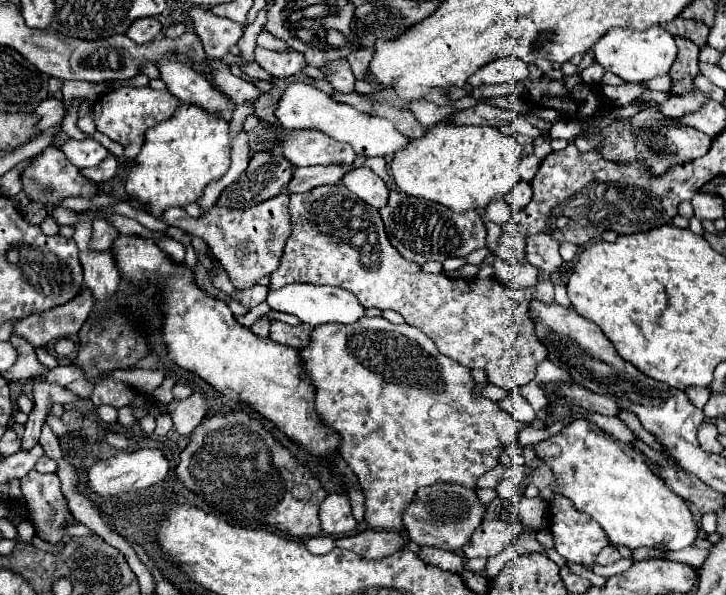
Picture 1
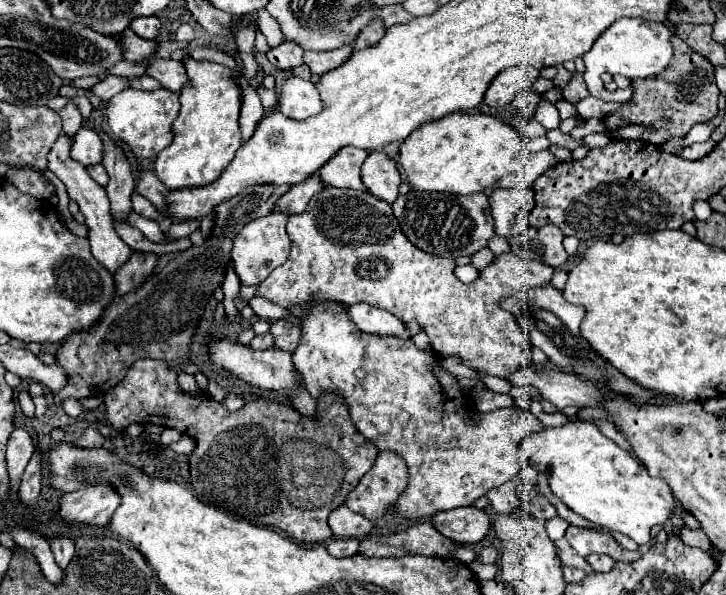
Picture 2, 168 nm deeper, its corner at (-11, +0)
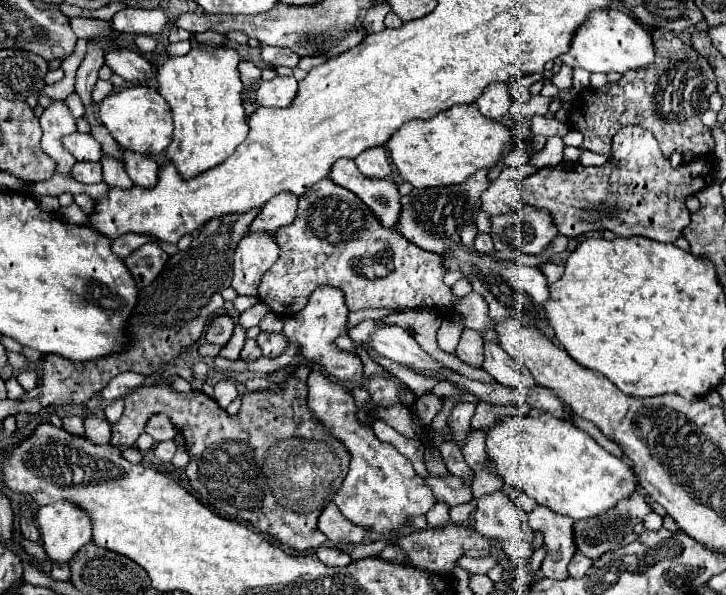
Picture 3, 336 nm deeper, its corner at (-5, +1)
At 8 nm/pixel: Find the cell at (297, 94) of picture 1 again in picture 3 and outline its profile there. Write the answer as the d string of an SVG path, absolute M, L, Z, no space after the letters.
M276 76L272 80L260 80L254 88L254 102L258 106L286 108L292 104L298 92L298 82L292 76Z

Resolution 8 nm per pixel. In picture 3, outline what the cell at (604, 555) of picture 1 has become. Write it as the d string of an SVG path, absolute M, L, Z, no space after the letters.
M576 552L574 558L572 558L570 564L568 564L568 576L570 576L570 578L582 578L582 574L586 574L586 570L588 570L590 566L592 566L592 560L586 558L584 554Z

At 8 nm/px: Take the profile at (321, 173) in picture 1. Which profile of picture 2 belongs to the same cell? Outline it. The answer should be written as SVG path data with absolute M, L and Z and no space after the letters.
M312 175L312 179L306 179L304 183L298 183L298 185L292 185L290 191L278 199L276 209L288 211L288 213L300 213L306 209L310 197L320 193L322 187L324 187L322 179L318 175Z

